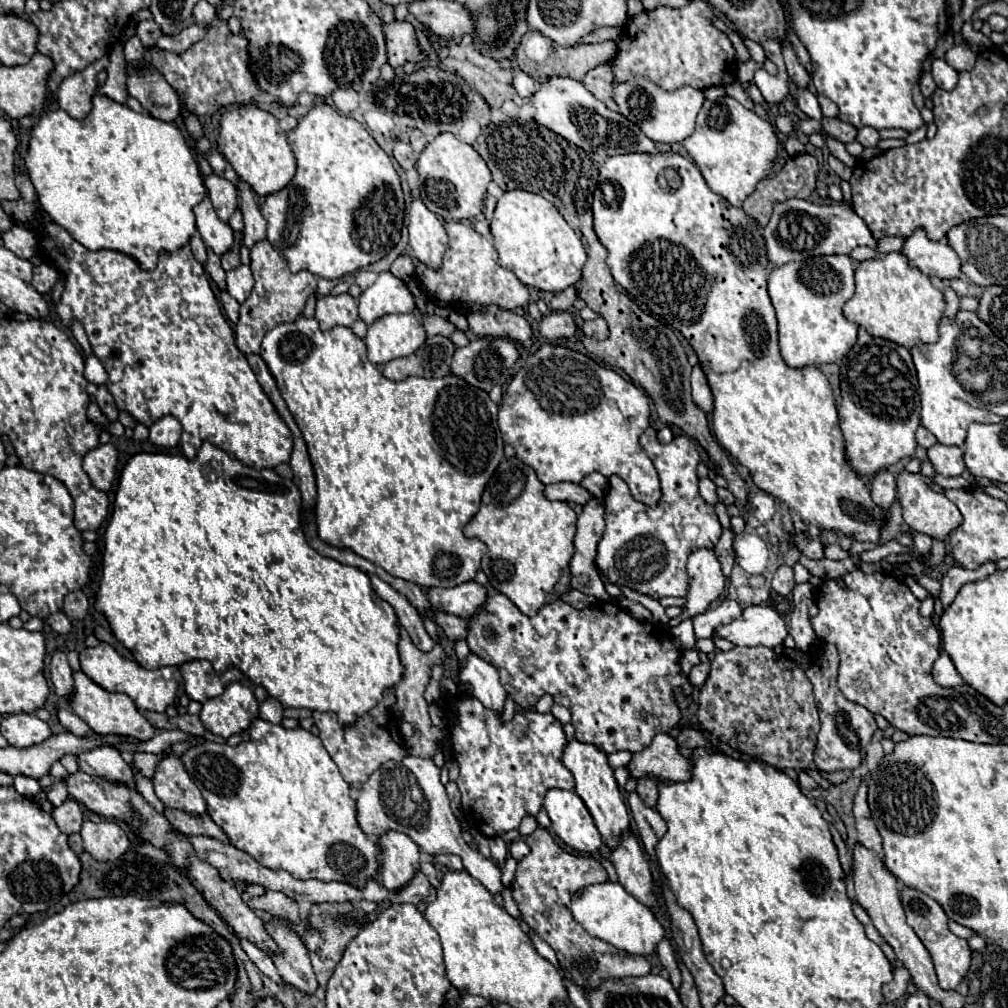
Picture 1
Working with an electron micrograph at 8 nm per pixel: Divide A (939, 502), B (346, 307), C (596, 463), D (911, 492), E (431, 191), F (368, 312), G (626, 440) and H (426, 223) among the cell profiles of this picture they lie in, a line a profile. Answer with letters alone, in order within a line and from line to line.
A D
B
C G
E
F
H

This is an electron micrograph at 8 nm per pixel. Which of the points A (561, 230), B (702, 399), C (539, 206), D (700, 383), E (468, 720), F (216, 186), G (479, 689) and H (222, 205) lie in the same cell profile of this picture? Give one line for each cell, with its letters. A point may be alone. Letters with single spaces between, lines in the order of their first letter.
A C
B D
E
F H
G

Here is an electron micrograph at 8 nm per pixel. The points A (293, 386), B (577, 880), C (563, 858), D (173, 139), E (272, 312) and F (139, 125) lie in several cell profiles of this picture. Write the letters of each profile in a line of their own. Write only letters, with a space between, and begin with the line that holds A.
A
B C
D F
E

